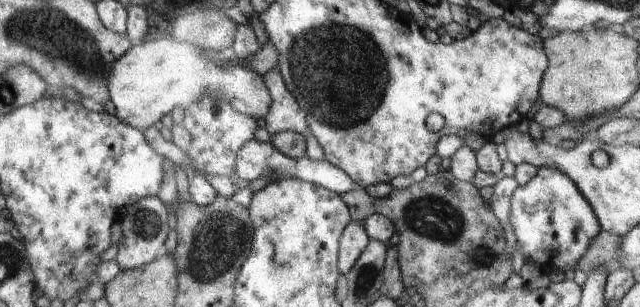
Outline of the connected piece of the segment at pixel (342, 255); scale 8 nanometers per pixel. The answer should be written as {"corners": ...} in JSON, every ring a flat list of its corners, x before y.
{"corners":[[350,222,341,236,341,252,339,253,339,270,346,275,361,253,369,244,370,238,366,233,363,223]]}

